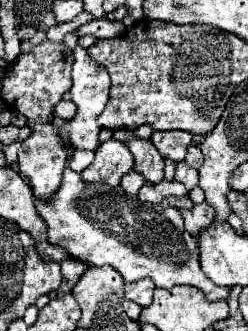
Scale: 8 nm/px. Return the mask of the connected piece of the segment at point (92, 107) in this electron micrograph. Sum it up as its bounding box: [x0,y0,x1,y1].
[68,43,110,151]

